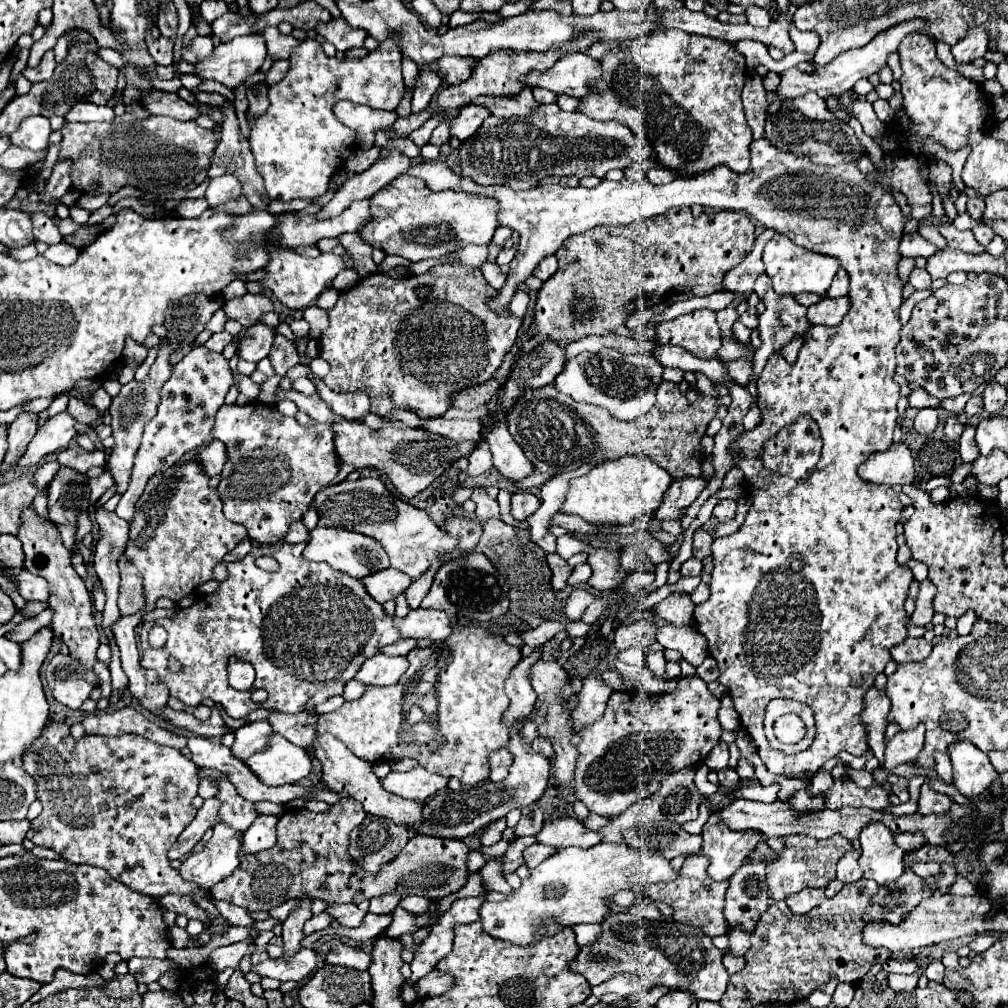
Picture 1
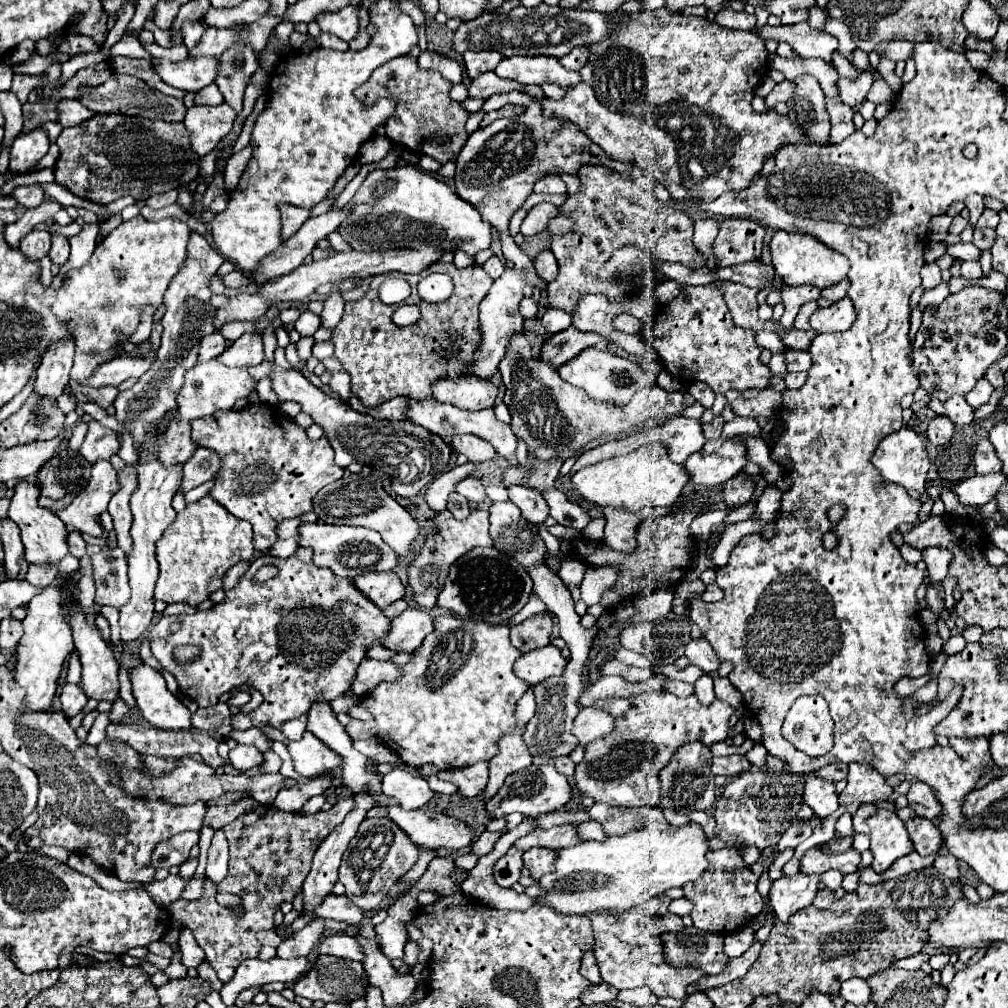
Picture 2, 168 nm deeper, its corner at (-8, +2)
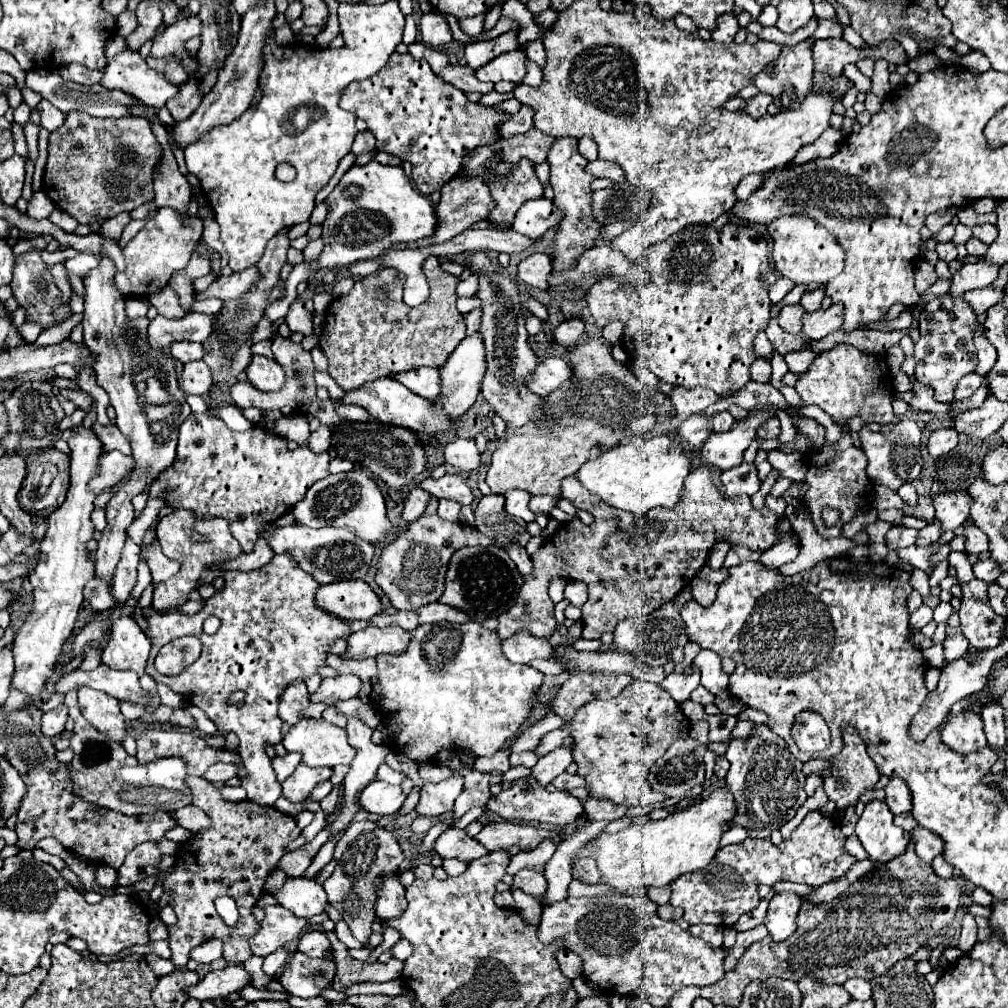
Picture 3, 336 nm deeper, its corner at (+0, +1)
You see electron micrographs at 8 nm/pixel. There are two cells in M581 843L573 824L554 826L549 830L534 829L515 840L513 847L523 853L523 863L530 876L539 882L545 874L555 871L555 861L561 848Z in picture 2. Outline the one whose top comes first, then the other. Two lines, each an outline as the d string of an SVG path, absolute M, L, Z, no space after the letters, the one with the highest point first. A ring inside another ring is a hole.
M564 824L549 830L534 829L527 832L522 838L515 840L513 847L522 853L535 847L560 851L561 848L576 846L578 843L581 843L581 839L578 839L577 827L573 824Z
M535 847L523 852L523 863L537 883L542 876L555 871L556 857L558 857L557 850Z

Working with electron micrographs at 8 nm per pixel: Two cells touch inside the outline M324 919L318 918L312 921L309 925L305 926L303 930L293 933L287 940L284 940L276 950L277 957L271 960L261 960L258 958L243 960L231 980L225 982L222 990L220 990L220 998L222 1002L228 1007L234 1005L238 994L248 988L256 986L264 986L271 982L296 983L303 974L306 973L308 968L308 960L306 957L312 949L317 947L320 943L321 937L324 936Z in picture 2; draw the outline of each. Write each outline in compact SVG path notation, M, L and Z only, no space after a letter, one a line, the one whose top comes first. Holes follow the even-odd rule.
M318 918L305 926L303 930L293 933L284 940L276 950L279 959L307 957L324 936L324 919Z
M306 957L261 960L258 958L243 960L231 980L225 982L220 990L220 998L228 1007L234 1005L238 994L248 988L264 986L271 982L296 983L308 968Z

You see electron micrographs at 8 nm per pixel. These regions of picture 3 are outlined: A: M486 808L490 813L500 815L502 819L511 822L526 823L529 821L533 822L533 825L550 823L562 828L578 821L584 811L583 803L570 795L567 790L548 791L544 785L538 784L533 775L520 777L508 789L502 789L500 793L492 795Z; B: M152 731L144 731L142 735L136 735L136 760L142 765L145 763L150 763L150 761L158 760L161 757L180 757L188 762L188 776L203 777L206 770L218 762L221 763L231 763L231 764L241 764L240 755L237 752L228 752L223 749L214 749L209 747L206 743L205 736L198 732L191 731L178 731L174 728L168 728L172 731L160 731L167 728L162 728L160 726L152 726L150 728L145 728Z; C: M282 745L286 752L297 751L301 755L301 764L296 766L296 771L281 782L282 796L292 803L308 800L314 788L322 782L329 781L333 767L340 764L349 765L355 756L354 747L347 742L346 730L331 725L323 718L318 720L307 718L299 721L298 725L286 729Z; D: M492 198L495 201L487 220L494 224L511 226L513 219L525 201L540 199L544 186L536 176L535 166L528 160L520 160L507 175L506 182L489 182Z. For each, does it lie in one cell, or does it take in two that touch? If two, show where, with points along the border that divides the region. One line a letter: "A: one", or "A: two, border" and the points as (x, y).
A: one
B: one
C: two, border (301, 764), (329, 766), (331, 768)
D: one

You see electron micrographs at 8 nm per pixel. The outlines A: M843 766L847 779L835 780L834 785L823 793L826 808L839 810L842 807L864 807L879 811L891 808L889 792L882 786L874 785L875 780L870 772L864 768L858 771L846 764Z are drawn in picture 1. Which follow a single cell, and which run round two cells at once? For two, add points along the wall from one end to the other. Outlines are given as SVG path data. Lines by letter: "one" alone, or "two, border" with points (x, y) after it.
A: two, border (847, 778), (850, 778), (861, 787), (873, 785)

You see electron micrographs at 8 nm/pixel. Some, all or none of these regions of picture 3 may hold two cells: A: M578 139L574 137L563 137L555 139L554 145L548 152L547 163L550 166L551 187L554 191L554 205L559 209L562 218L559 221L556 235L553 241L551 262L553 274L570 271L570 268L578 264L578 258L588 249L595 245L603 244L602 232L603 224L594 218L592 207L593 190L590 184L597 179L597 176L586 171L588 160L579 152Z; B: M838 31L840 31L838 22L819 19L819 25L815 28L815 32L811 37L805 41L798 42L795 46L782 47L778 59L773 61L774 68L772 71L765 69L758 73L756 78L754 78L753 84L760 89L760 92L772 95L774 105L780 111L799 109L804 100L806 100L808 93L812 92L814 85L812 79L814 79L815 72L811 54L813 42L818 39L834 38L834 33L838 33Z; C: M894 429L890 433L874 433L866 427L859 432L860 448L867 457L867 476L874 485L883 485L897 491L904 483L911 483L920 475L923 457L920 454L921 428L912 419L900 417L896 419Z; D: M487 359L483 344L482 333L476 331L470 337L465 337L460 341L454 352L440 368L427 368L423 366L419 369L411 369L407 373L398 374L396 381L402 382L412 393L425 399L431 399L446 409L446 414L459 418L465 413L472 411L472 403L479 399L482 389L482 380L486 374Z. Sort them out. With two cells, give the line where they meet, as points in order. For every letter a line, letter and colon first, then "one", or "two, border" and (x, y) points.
A: one
B: one
C: one
D: two, border (439, 368), (441, 394), (433, 400)

